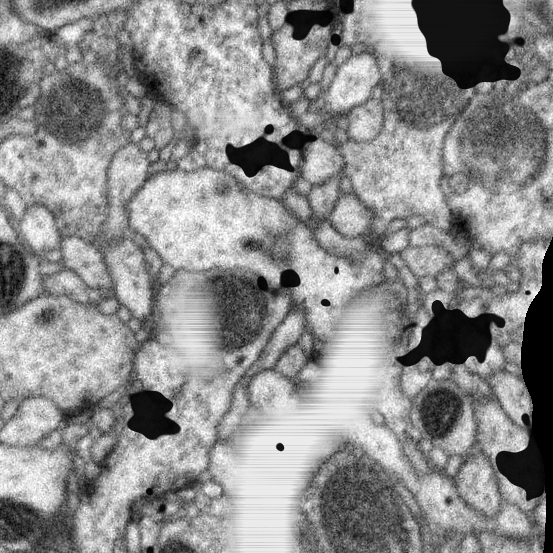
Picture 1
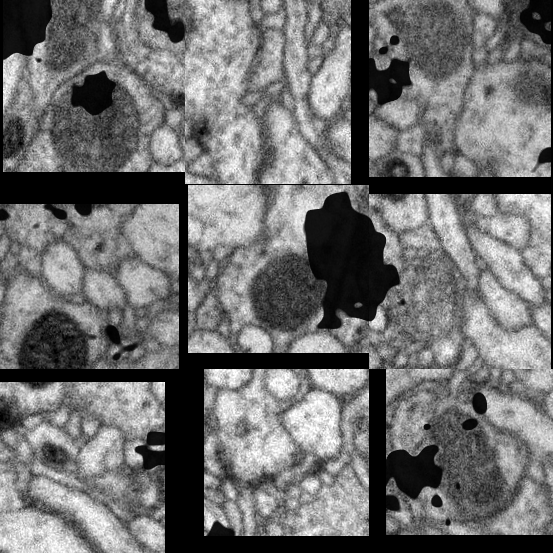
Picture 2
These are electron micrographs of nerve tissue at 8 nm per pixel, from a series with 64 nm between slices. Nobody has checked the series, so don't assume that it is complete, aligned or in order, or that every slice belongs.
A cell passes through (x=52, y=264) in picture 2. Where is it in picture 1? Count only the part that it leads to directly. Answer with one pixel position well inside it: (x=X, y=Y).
(x=38, y=229)

